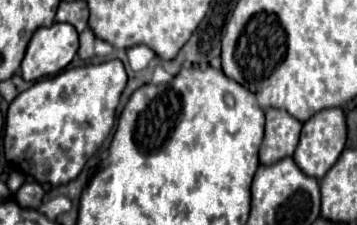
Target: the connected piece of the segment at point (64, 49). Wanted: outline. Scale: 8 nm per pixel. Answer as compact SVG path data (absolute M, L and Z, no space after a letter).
M54 23L34 31L20 65L24 81L58 75L78 51L78 33L70 23Z

